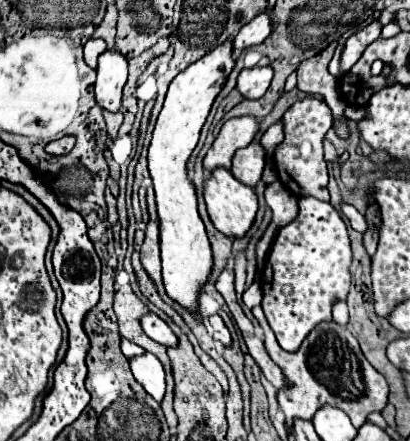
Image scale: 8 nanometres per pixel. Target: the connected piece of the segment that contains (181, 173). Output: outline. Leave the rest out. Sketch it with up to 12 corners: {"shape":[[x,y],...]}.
{"shape":[[232,39],[170,83],[148,149],[166,293],[198,309],[212,251],[186,161]]}

